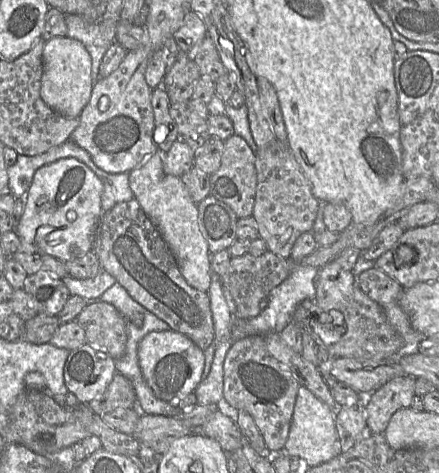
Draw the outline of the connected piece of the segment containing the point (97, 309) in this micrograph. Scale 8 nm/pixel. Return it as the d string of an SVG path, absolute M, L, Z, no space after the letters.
M98 300L90 301L76 321L85 331L86 342L93 348L105 352L115 361L124 356L126 324L113 305Z

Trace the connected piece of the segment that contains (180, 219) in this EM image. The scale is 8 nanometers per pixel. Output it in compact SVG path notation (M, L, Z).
M155 152L131 170L128 173L129 186L134 198L173 253L186 282L199 291L208 292L211 284L211 254L199 228L197 204L180 177L165 173L162 153L166 152Z

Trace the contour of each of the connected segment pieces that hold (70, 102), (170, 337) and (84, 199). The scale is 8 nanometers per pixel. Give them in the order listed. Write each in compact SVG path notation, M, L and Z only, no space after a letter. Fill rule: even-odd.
M67 36L48 40L43 49L42 100L65 118L80 117L92 93L91 64L91 57L79 40Z
M173 330L150 332L138 346L138 361L147 385L154 395L166 402L175 403L197 388L205 366L205 355L191 339Z
M75 158L60 159L39 168L23 198L23 214L15 229L20 238L19 251L44 253L67 262L93 250L102 215L102 192L101 180Z

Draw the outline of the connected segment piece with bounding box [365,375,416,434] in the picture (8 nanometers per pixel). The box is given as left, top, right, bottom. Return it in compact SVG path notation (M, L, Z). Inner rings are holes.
M395 377L369 396L365 404L366 428L372 434L384 434L392 415L401 408L409 408L415 393L416 378Z

